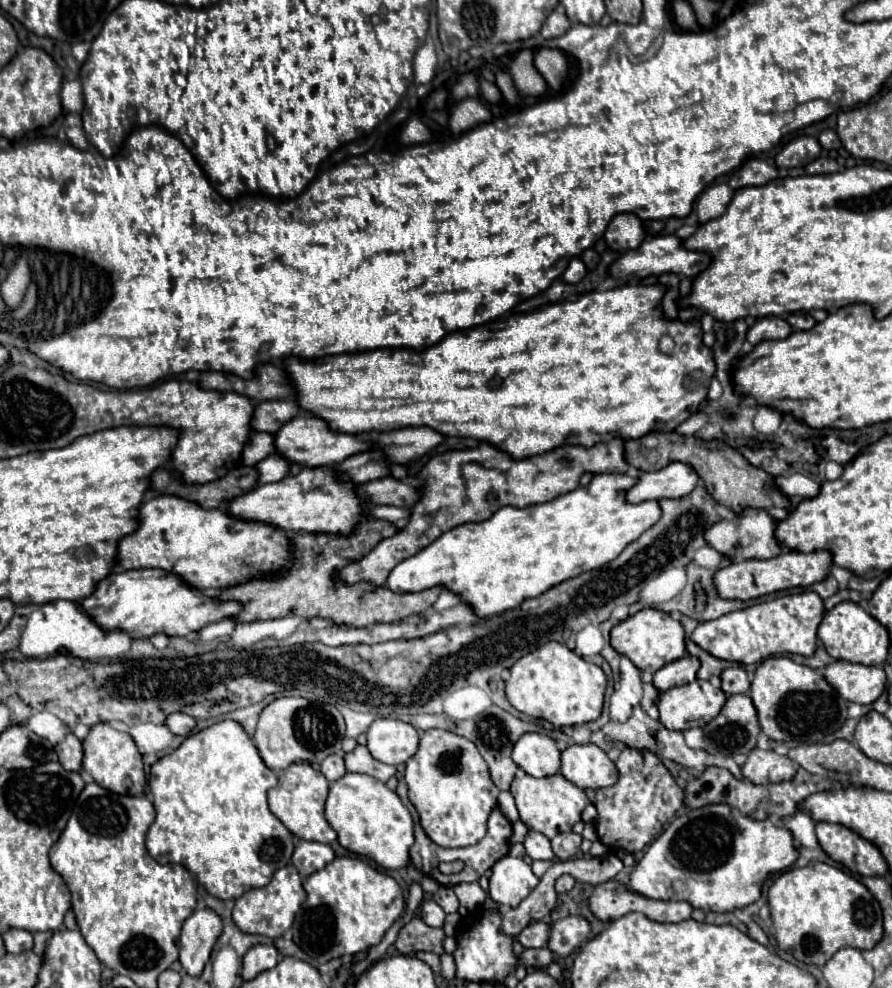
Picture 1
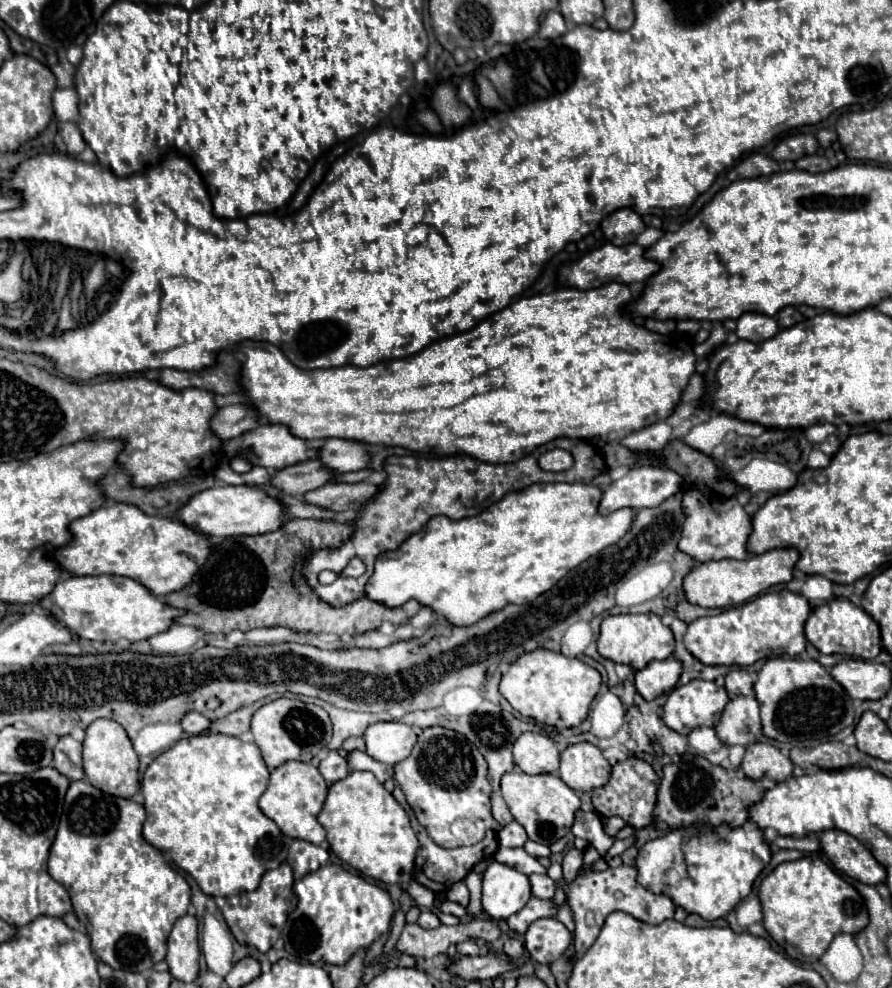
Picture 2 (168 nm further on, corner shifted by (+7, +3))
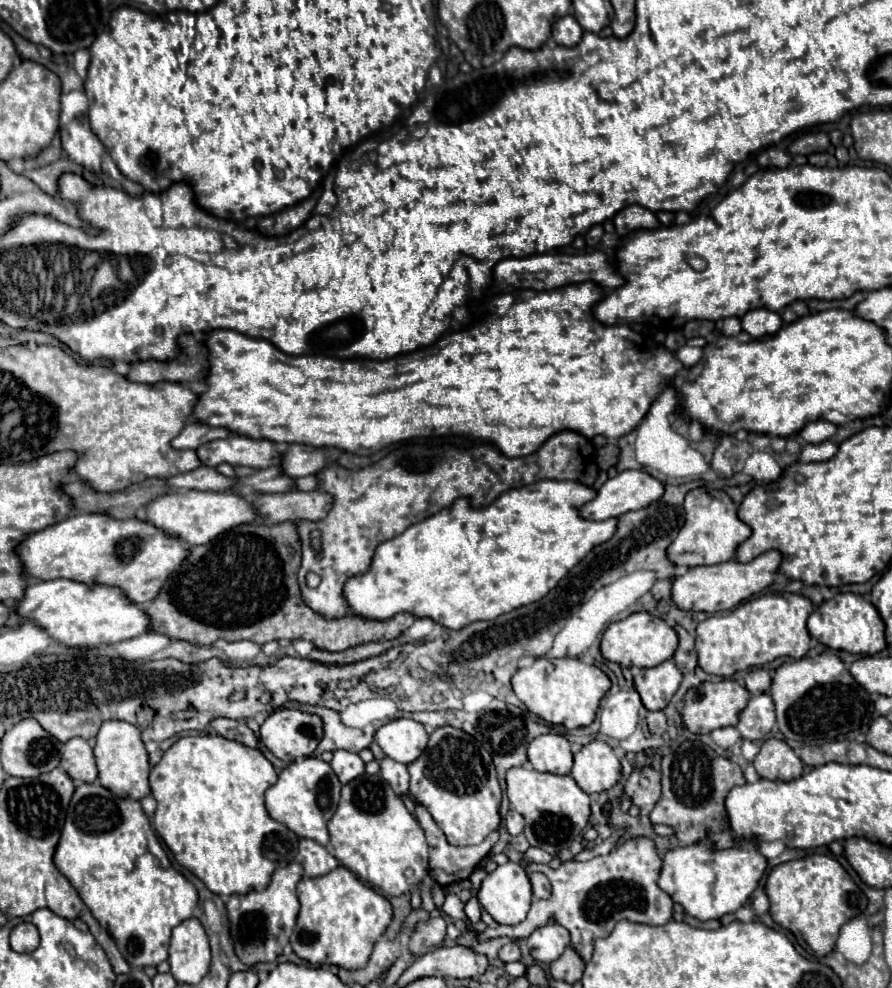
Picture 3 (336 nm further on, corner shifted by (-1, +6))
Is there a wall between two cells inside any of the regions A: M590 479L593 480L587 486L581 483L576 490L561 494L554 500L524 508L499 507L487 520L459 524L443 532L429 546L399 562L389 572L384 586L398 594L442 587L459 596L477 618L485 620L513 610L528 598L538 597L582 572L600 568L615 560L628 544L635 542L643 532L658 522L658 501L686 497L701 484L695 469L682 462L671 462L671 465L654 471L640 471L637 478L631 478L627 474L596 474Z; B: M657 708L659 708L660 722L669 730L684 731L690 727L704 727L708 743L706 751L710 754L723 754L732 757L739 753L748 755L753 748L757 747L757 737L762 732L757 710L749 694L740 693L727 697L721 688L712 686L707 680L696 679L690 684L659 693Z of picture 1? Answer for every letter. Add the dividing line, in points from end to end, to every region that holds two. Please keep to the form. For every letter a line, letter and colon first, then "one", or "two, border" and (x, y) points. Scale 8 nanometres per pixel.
A: two, border (636, 478), (623, 495), (623, 498), (630, 504), (638, 504), (646, 500), (657, 501)
B: two, border (727, 697), (720, 711), (703, 726)

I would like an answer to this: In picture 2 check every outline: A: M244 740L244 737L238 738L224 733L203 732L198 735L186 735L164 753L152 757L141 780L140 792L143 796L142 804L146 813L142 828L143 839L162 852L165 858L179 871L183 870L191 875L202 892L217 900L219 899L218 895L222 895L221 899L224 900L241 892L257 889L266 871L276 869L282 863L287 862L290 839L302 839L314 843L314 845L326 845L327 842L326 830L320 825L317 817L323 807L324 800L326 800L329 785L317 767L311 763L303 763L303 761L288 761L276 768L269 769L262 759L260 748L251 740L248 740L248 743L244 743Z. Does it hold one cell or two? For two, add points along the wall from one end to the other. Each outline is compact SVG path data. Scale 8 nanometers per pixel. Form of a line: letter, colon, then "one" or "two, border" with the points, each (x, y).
A: two, border (270, 769), (267, 786), (258, 797), (257, 805), (289, 839)

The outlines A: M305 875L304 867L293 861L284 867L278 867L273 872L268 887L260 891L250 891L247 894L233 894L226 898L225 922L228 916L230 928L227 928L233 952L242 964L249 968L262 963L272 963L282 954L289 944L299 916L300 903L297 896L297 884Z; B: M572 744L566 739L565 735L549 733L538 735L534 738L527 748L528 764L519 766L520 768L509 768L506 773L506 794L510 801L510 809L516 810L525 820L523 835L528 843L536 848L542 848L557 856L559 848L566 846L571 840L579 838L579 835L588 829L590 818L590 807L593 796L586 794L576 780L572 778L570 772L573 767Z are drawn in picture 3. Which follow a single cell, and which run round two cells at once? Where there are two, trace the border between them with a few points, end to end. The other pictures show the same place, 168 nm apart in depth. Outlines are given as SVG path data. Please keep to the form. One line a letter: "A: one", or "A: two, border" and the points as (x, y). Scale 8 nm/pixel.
A: one
B: two, border (527, 765), (538, 771), (569, 774)

